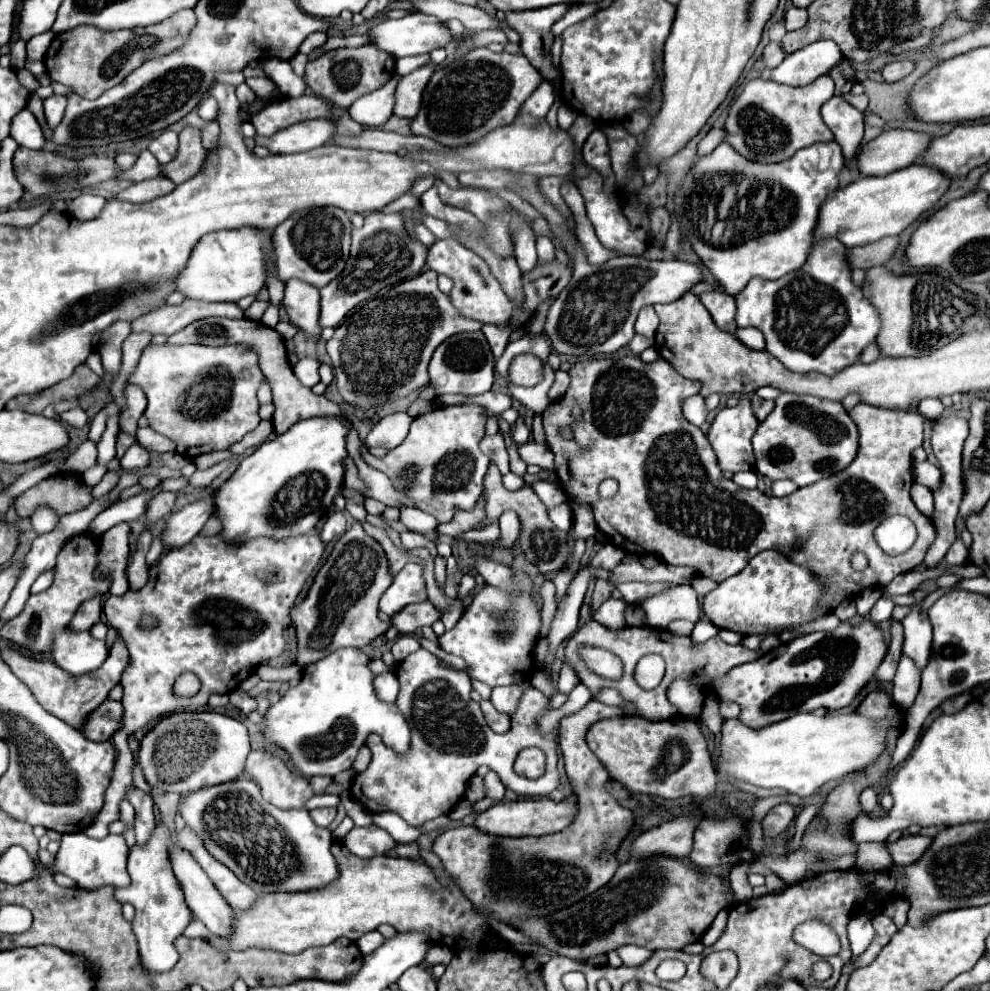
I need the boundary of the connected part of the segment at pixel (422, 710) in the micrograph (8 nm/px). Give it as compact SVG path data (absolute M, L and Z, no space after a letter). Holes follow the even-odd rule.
M419 649L411 653L403 663L399 663L395 673L401 683L397 707L409 721L409 727L413 727L411 749L405 755L397 755L395 751L389 751L389 747L385 747L377 735L371 735L367 739L367 747L371 749L373 759L363 773L357 773L355 785L359 787L359 801L363 805L369 801L375 803L365 805L369 811L393 811L413 827L419 827L439 815L449 815L453 807L465 797L467 781L481 765L493 769L501 777L505 787L525 797L545 797L559 787L555 741L557 729L561 717L579 711L591 699L591 691L583 683L575 685L575 689L569 693L567 703L559 709L547 709L549 699L535 687L529 687L519 701L517 713L511 717L513 727L507 733L499 735L487 725L479 703L473 701L473 705L469 705L471 679L465 671L443 667L439 663L439 657L425 649ZM533 721L537 721L539 727L533 727ZM525 747L539 747L547 755L545 773L539 779L525 779L513 771L513 763L519 751L523 751Z

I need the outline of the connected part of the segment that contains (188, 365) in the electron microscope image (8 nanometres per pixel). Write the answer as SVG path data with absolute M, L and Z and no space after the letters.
M169 343L149 345L131 379L149 399L145 417L151 421L151 429L175 441L177 453L187 459L229 449L259 425L257 387L261 381L259 355L249 345L173 347Z

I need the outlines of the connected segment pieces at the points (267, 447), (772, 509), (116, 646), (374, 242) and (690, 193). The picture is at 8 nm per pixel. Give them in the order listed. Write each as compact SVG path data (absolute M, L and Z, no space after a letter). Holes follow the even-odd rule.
M311 417L295 423L283 435L265 441L253 455L245 457L239 469L217 489L215 497L215 515L223 523L221 535L225 541L241 543L257 535L285 539L315 529L319 519L325 517L325 507L343 489L347 433L339 417Z
M633 355L619 359L587 359L579 361L569 375L571 385L567 393L543 411L545 441L555 455L559 483L569 499L589 505L595 515L597 529L613 545L617 545L619 535L619 547L629 553L653 553L665 563L687 565L697 575L721 583L723 579L737 575L757 553L765 549L777 549L791 561L817 573L829 587L829 593L839 599L845 591L845 595L857 595L859 589L867 589L871 585L883 587L897 575L913 571L919 563L923 563L927 549L935 541L935 525L931 519L919 513L909 495L913 485L911 451L919 447L923 439L923 417L919 413L895 411L867 403L855 405L851 409L851 417L861 431L861 439L857 459L851 463L851 467L829 479L821 479L821 483L801 487L793 495L779 499L769 497L759 489L743 489L723 477L707 435L699 427L691 425L681 411L683 401L701 391L701 383L677 375L673 365L669 365L669 361L663 357L653 363L643 363ZM575 405L581 407L583 421L571 419L571 409ZM567 425L573 429L571 439L561 437L561 429ZM609 477L619 481L619 493L611 499L603 499L599 495L599 483ZM891 515L909 517L919 533L917 543L903 557L891 557L883 553L873 535L875 527ZM855 551L863 551L867 555L869 565L865 571L855 571L851 567L849 559Z
M121 639L113 643L103 667L99 667L89 675L83 675L83 679L73 679L71 675L65 675L65 671L61 671L61 667L57 667L53 661L37 661L33 657L25 657L15 647L5 647L1 651L1 657L11 667L11 671L31 689L31 693L37 697L37 701L45 711L53 713L55 717L59 717L61 721L69 723L75 729L81 727L81 719L85 719L85 715L89 715L89 711L93 711L97 703L103 703L107 699L107 693L121 681L123 669L127 667L129 661L127 647Z
M379 211L369 213L365 217L365 225L353 231L351 257L345 265L345 271L333 279L333 283L321 289L321 327L337 327L357 303L373 297L383 287L417 277L423 271L425 257L427 247L411 237L403 215L385 215Z
M835 141L815 143L797 151L793 159L773 165L749 163L745 157L737 155L733 147L719 145L711 155L699 159L689 169L675 193L675 215L681 233L689 239L705 267L729 295L737 295L753 277L779 279L807 261L813 245L813 231L819 219L819 207L829 193L838 189L837 167L843 165L841 147Z

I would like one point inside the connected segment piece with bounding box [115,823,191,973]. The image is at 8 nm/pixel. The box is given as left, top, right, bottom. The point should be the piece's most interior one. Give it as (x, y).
(161, 916)

